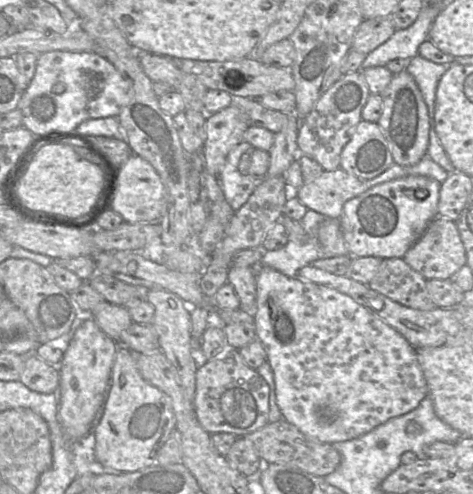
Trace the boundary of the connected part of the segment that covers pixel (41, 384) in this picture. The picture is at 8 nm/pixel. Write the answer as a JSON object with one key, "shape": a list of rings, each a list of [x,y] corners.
{"shape":[[[29,354],[25,356],[19,381],[32,391],[42,394],[55,393],[59,387],[58,365],[49,364],[35,354]]]}

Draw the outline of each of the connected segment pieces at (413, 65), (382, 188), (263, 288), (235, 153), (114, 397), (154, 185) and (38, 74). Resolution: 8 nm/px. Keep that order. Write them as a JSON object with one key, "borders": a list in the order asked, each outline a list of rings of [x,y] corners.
{"borders":[[[[416,55],[409,61],[406,69],[408,73],[413,76],[427,105],[432,133],[436,133],[434,112],[437,85],[442,75],[447,71],[448,66],[449,65],[434,63],[420,55]]],[[[410,175],[376,185],[348,200],[340,224],[349,255],[403,258],[438,215],[441,183],[420,175]]],[[[262,266],[256,271],[256,303],[256,337],[263,344],[274,373],[277,405],[282,418],[303,434],[327,444],[352,440],[391,418],[411,412],[428,395],[417,349],[350,296]]],[[[246,141],[236,145],[229,152],[226,163],[218,176],[225,198],[234,211],[239,210],[247,202],[258,182],[249,174],[242,174],[238,170],[242,154],[251,147]]],[[[118,347],[110,382],[111,386],[103,405],[102,417],[95,427],[96,460],[107,473],[134,472],[157,464],[159,449],[176,429],[176,418],[170,397],[142,378],[137,369],[135,354],[126,347]]],[[[133,154],[121,167],[111,167],[112,185],[107,203],[107,210],[119,214],[124,222],[159,222],[163,216],[165,202],[164,185],[153,166],[145,159]]],[[[49,51],[38,56],[34,77],[24,91],[18,109],[23,116],[22,126],[33,135],[47,132],[75,133],[74,130],[83,121],[117,117],[132,97],[132,85],[102,55],[95,52]]]]}

